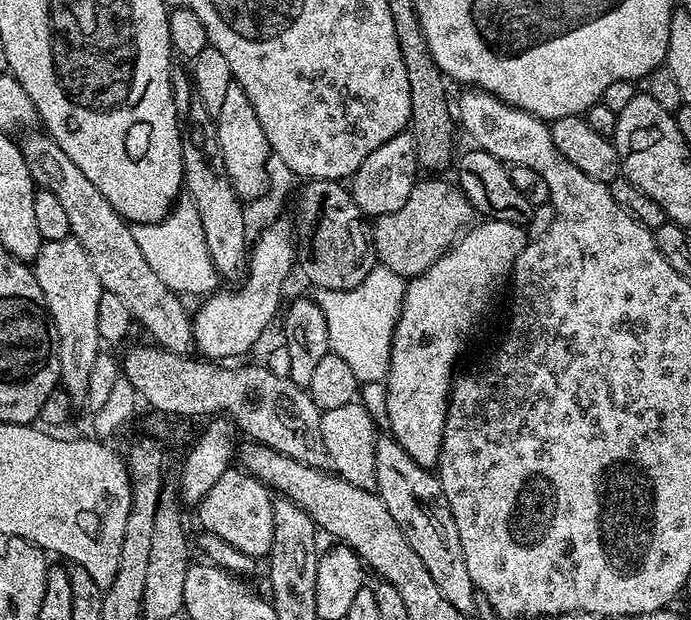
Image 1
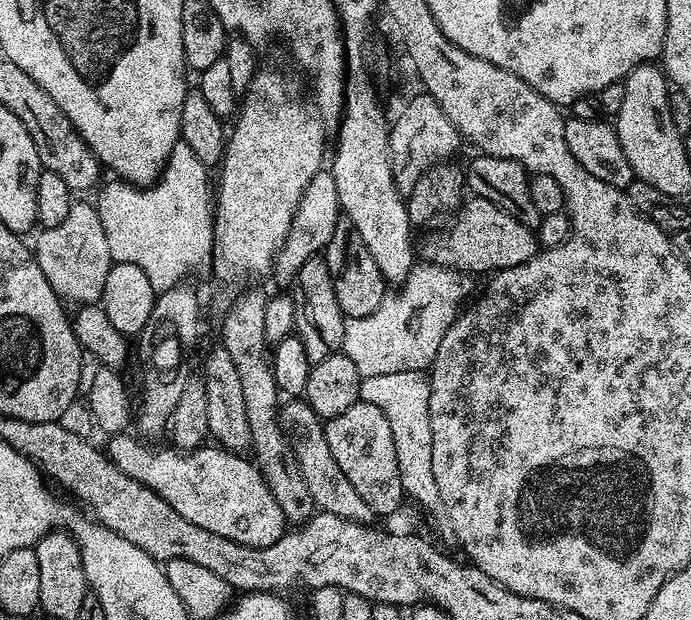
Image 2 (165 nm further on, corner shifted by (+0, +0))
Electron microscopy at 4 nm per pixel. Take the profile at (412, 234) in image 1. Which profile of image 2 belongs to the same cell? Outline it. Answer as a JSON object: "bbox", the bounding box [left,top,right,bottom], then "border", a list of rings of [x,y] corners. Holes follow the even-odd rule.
{"bbox":[422,196,538,274],"border":[[[481,196],[465,199],[460,211],[449,224],[452,225],[448,232],[425,238],[422,254],[425,261],[446,268],[457,268],[459,272],[492,274],[502,268],[522,266],[522,262],[530,262],[530,258],[538,251],[533,229],[522,226],[518,218],[510,218],[506,210],[498,210],[494,202],[486,202],[486,198]]]}

